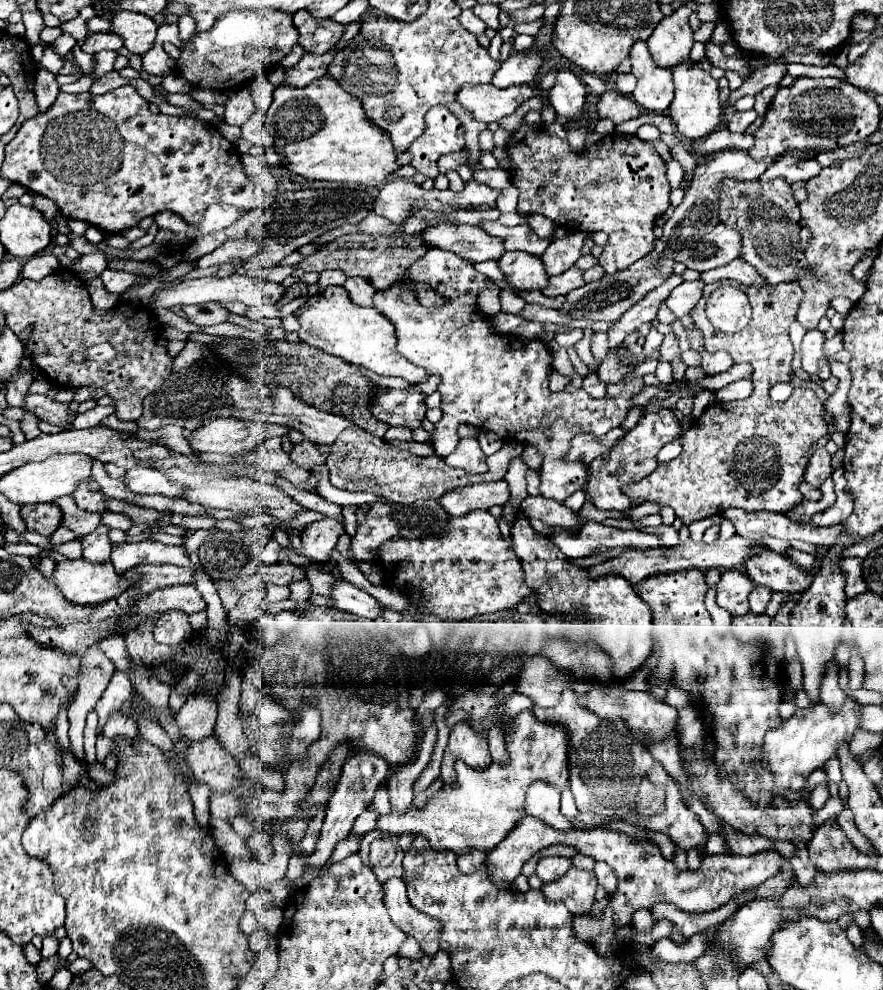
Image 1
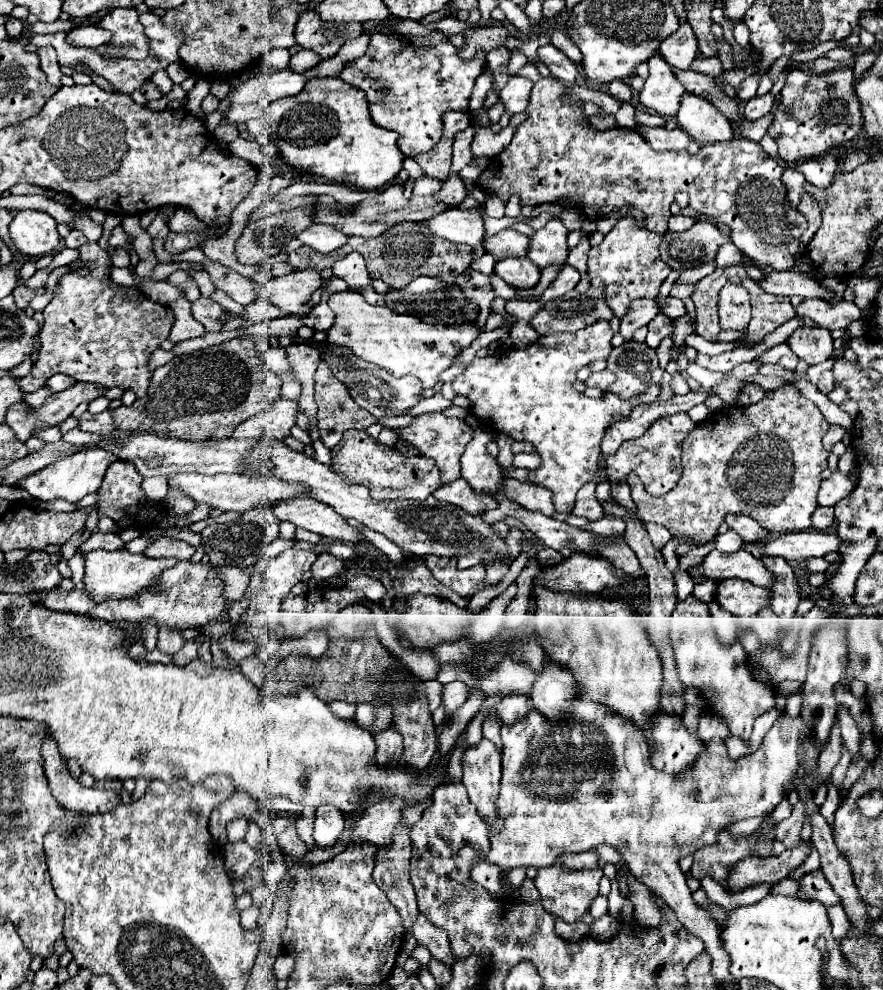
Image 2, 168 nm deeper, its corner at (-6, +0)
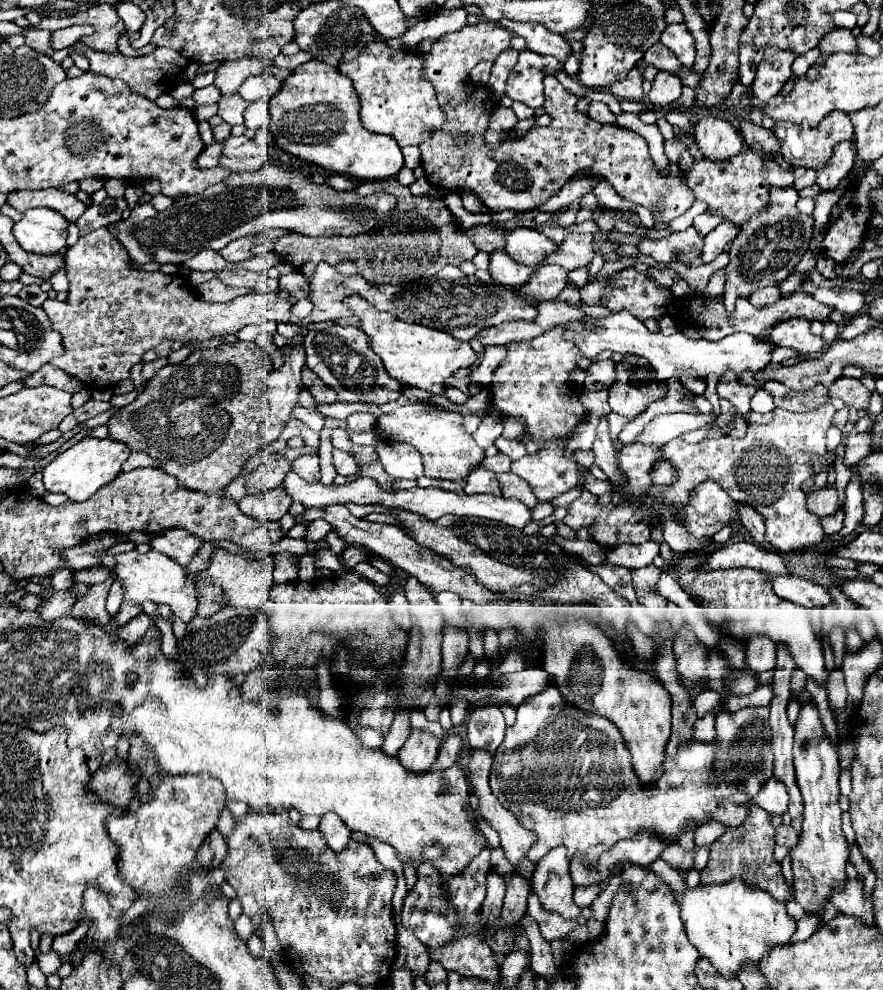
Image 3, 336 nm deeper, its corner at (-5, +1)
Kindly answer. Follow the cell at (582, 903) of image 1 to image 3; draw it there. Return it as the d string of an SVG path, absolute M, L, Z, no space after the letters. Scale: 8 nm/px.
M563 847L551 849L535 867L531 879L543 909L559 913L565 919L575 919L581 909L573 903L573 881L569 875L569 859L563 855Z

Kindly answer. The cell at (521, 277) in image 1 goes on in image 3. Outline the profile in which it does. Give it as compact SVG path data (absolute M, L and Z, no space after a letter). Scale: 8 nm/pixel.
M497 249L489 255L489 275L493 281L507 285L507 287L521 287L527 283L529 275L533 273L533 267L515 263L505 249Z

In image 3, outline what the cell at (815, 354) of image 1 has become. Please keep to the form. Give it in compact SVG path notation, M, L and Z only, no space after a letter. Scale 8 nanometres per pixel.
M795 317L789 321L783 321L775 325L775 329L769 333L769 339L779 347L793 347L801 351L803 355L813 355L823 351L825 341L811 333L809 329L811 321L805 317Z

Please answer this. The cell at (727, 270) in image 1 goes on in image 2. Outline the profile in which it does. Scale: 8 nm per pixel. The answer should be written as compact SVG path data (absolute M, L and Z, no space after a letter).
M772 272L766 274L758 284L760 288L772 294L786 294L786 296L798 294L802 298L814 298L814 296L820 298L820 294L824 294L824 298L834 296L834 292L818 288L818 284L812 282L810 276L804 276L800 272Z

